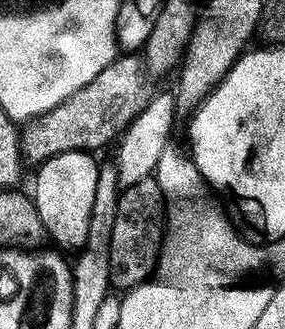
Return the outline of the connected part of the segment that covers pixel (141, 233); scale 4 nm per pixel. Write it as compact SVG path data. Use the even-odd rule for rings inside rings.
M150 176L124 187L118 196L115 224L111 230L109 285L114 291L128 292L153 277L165 233L165 197L156 177Z

